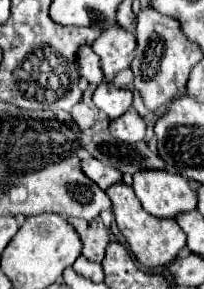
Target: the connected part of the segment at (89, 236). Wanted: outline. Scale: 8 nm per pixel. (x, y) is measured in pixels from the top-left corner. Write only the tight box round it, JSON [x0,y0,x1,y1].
[65,217,111,263]

